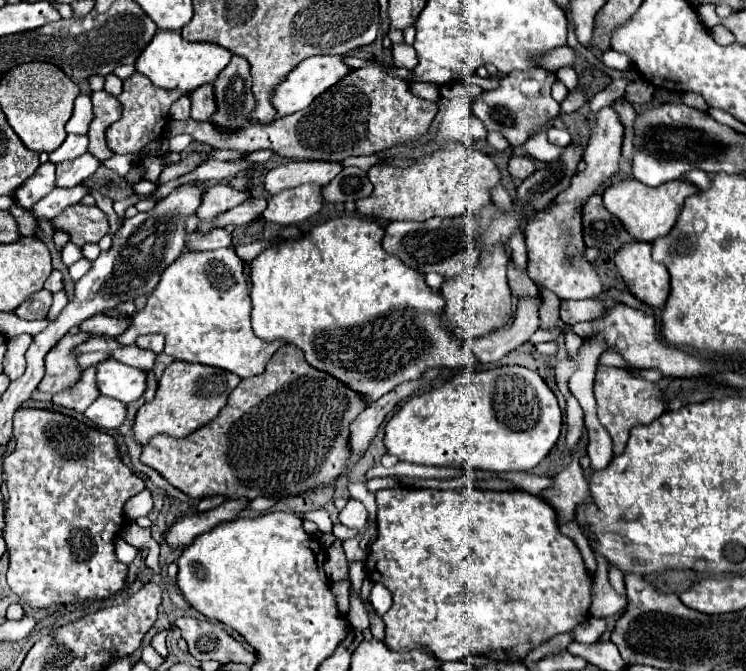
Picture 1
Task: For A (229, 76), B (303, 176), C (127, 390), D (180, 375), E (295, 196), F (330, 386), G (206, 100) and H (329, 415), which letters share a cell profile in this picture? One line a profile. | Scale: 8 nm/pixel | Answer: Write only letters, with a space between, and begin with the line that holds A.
A
B
C
D
E
F H
G

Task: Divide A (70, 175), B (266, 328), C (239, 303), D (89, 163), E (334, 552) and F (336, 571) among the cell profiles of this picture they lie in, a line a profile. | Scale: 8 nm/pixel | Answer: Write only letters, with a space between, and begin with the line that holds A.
A D
B
C
E F

